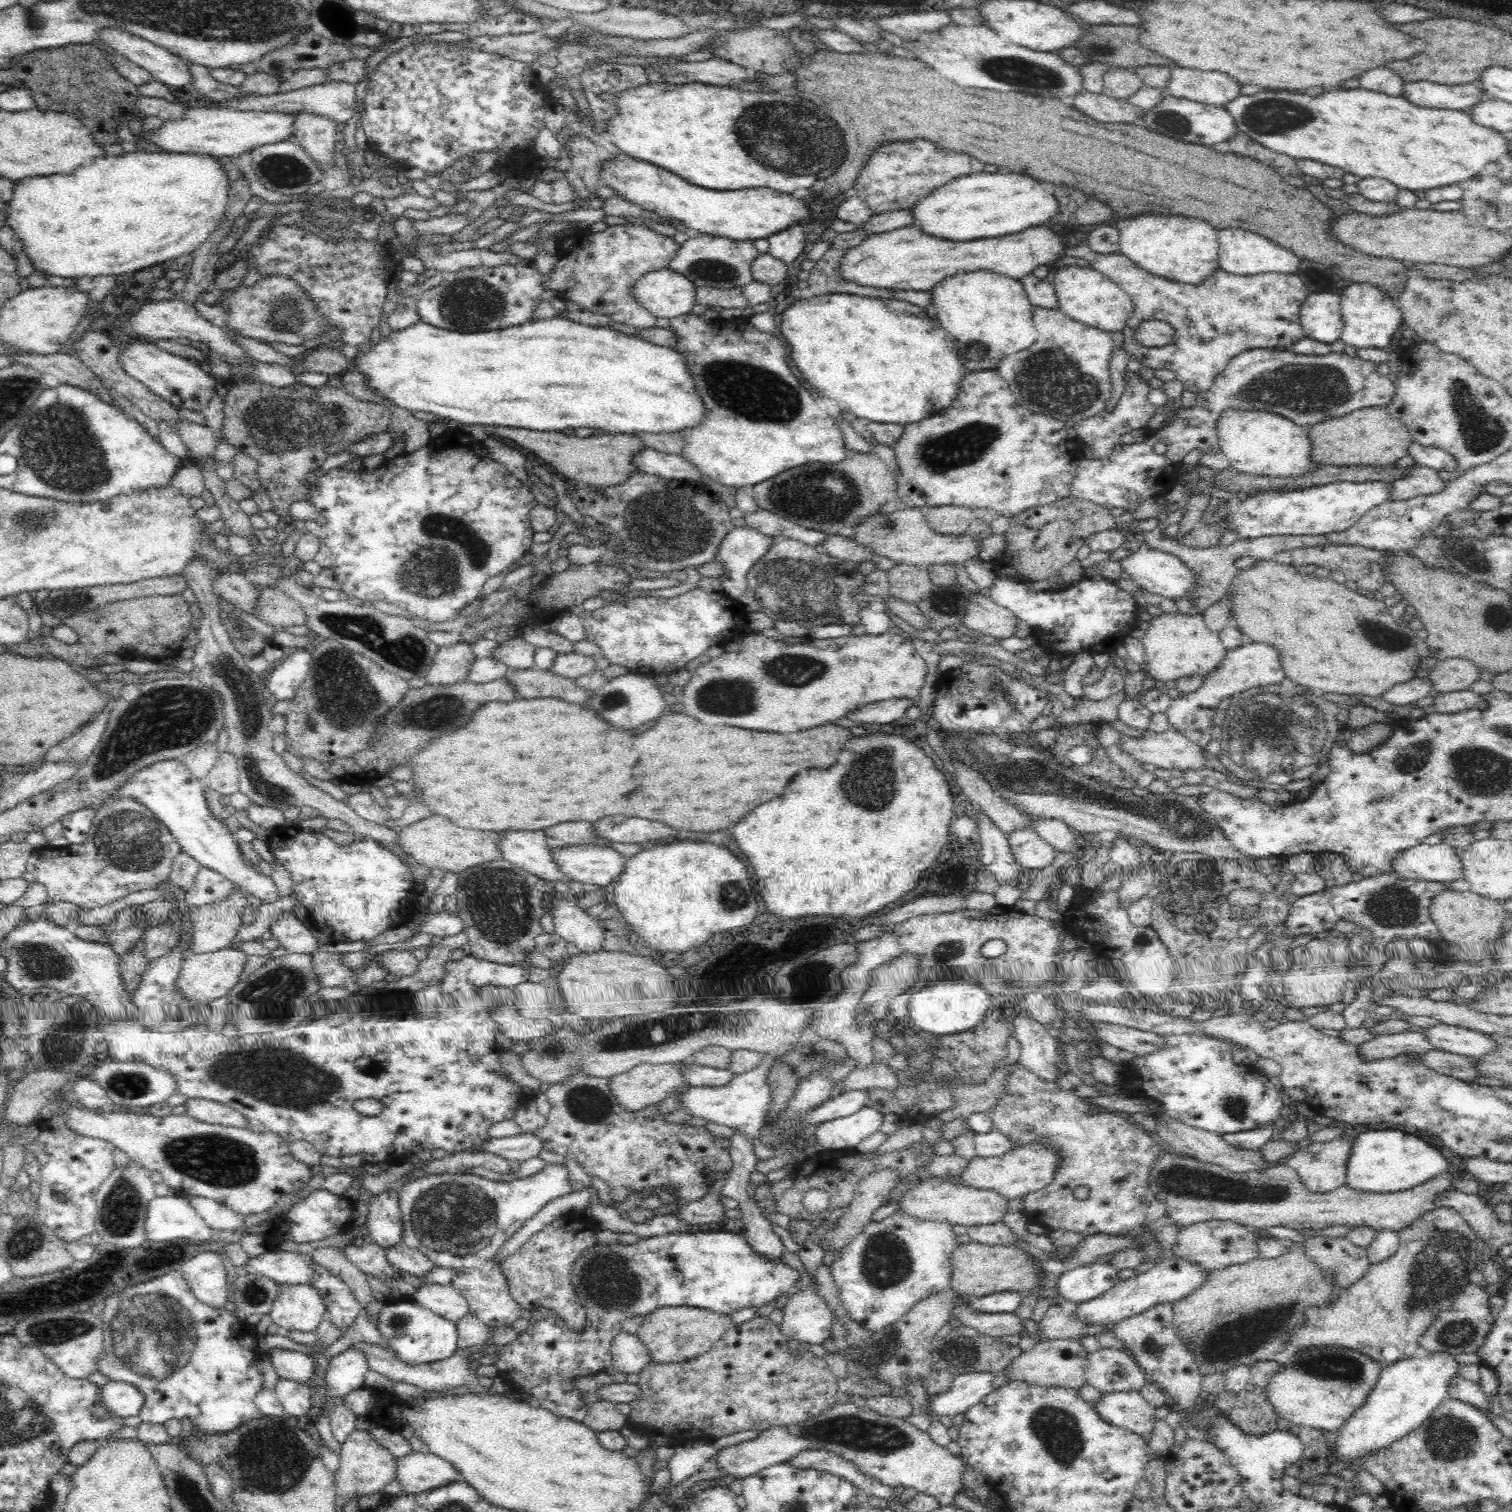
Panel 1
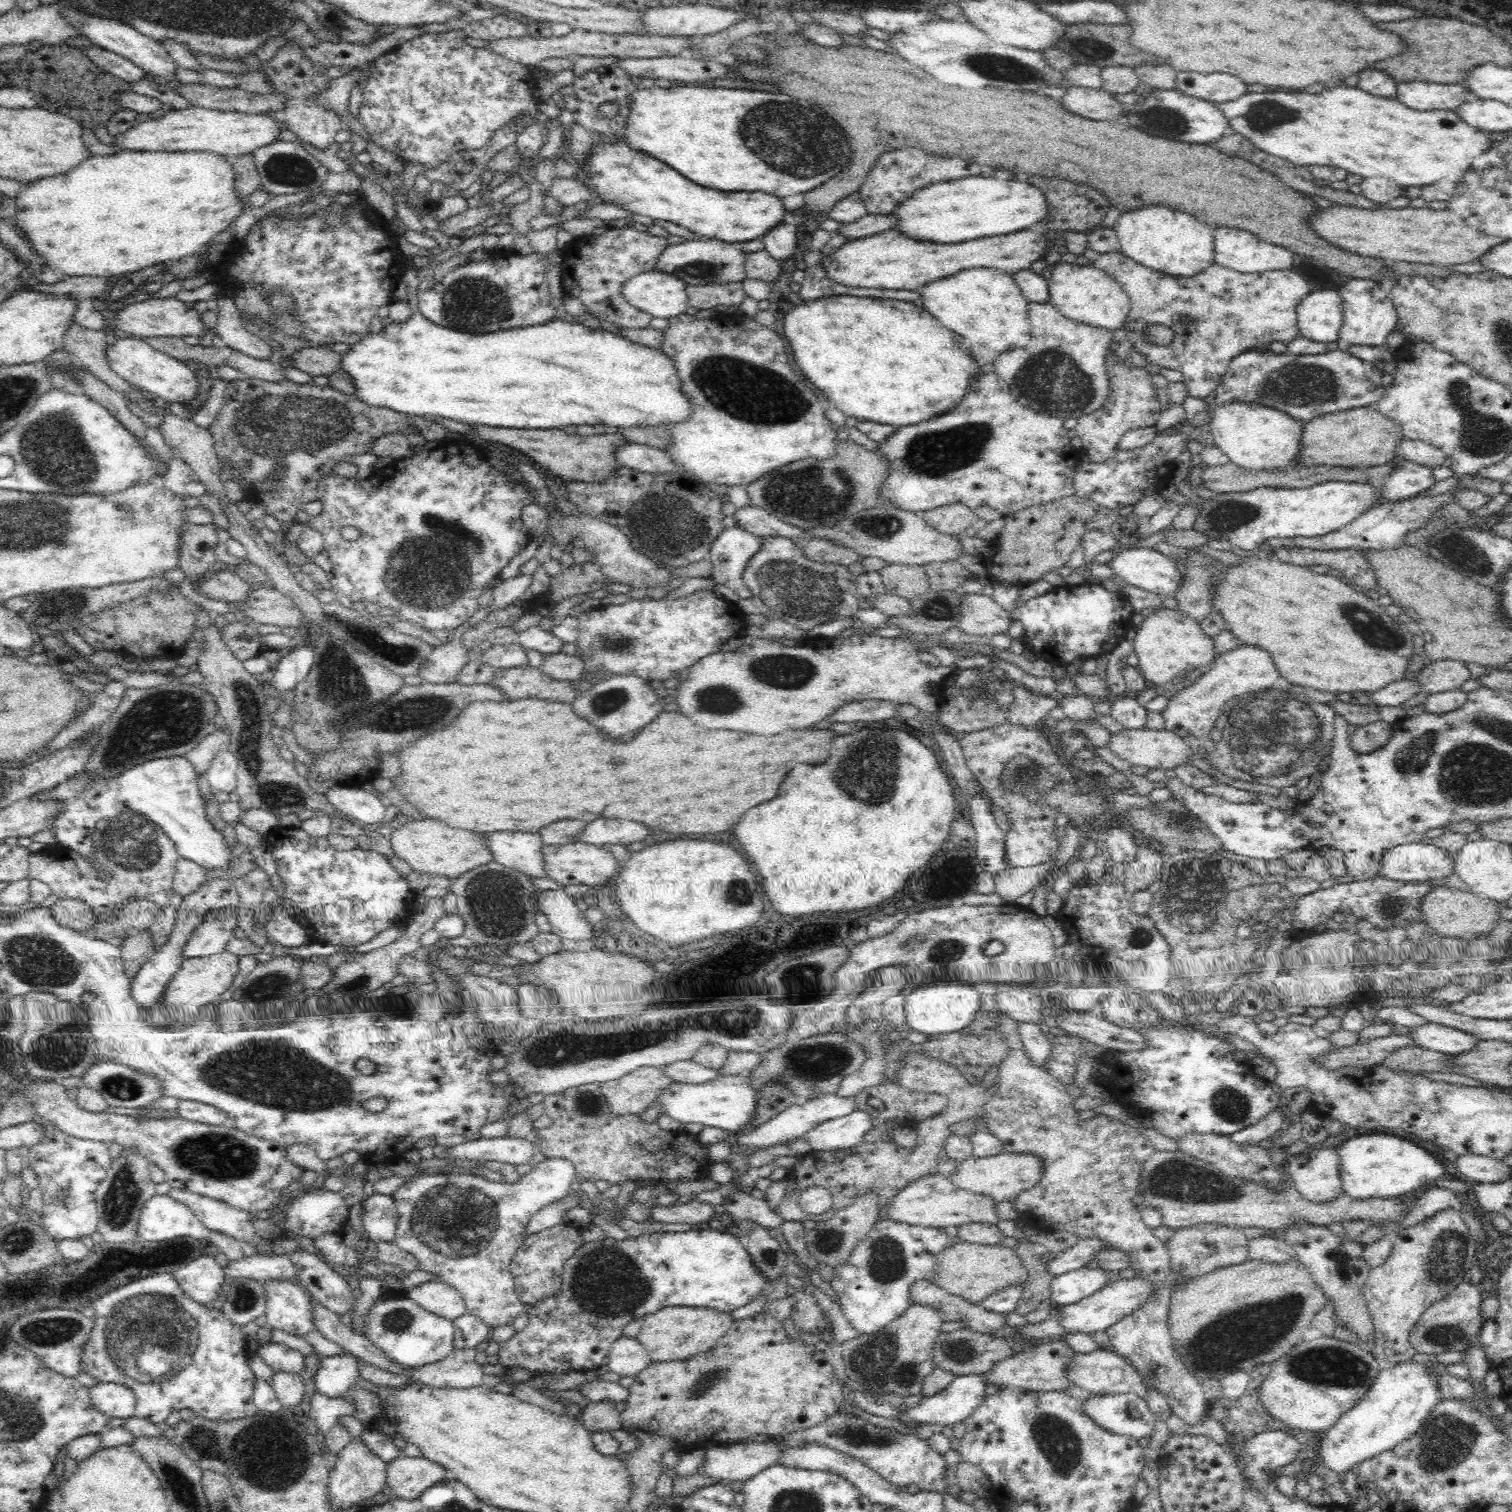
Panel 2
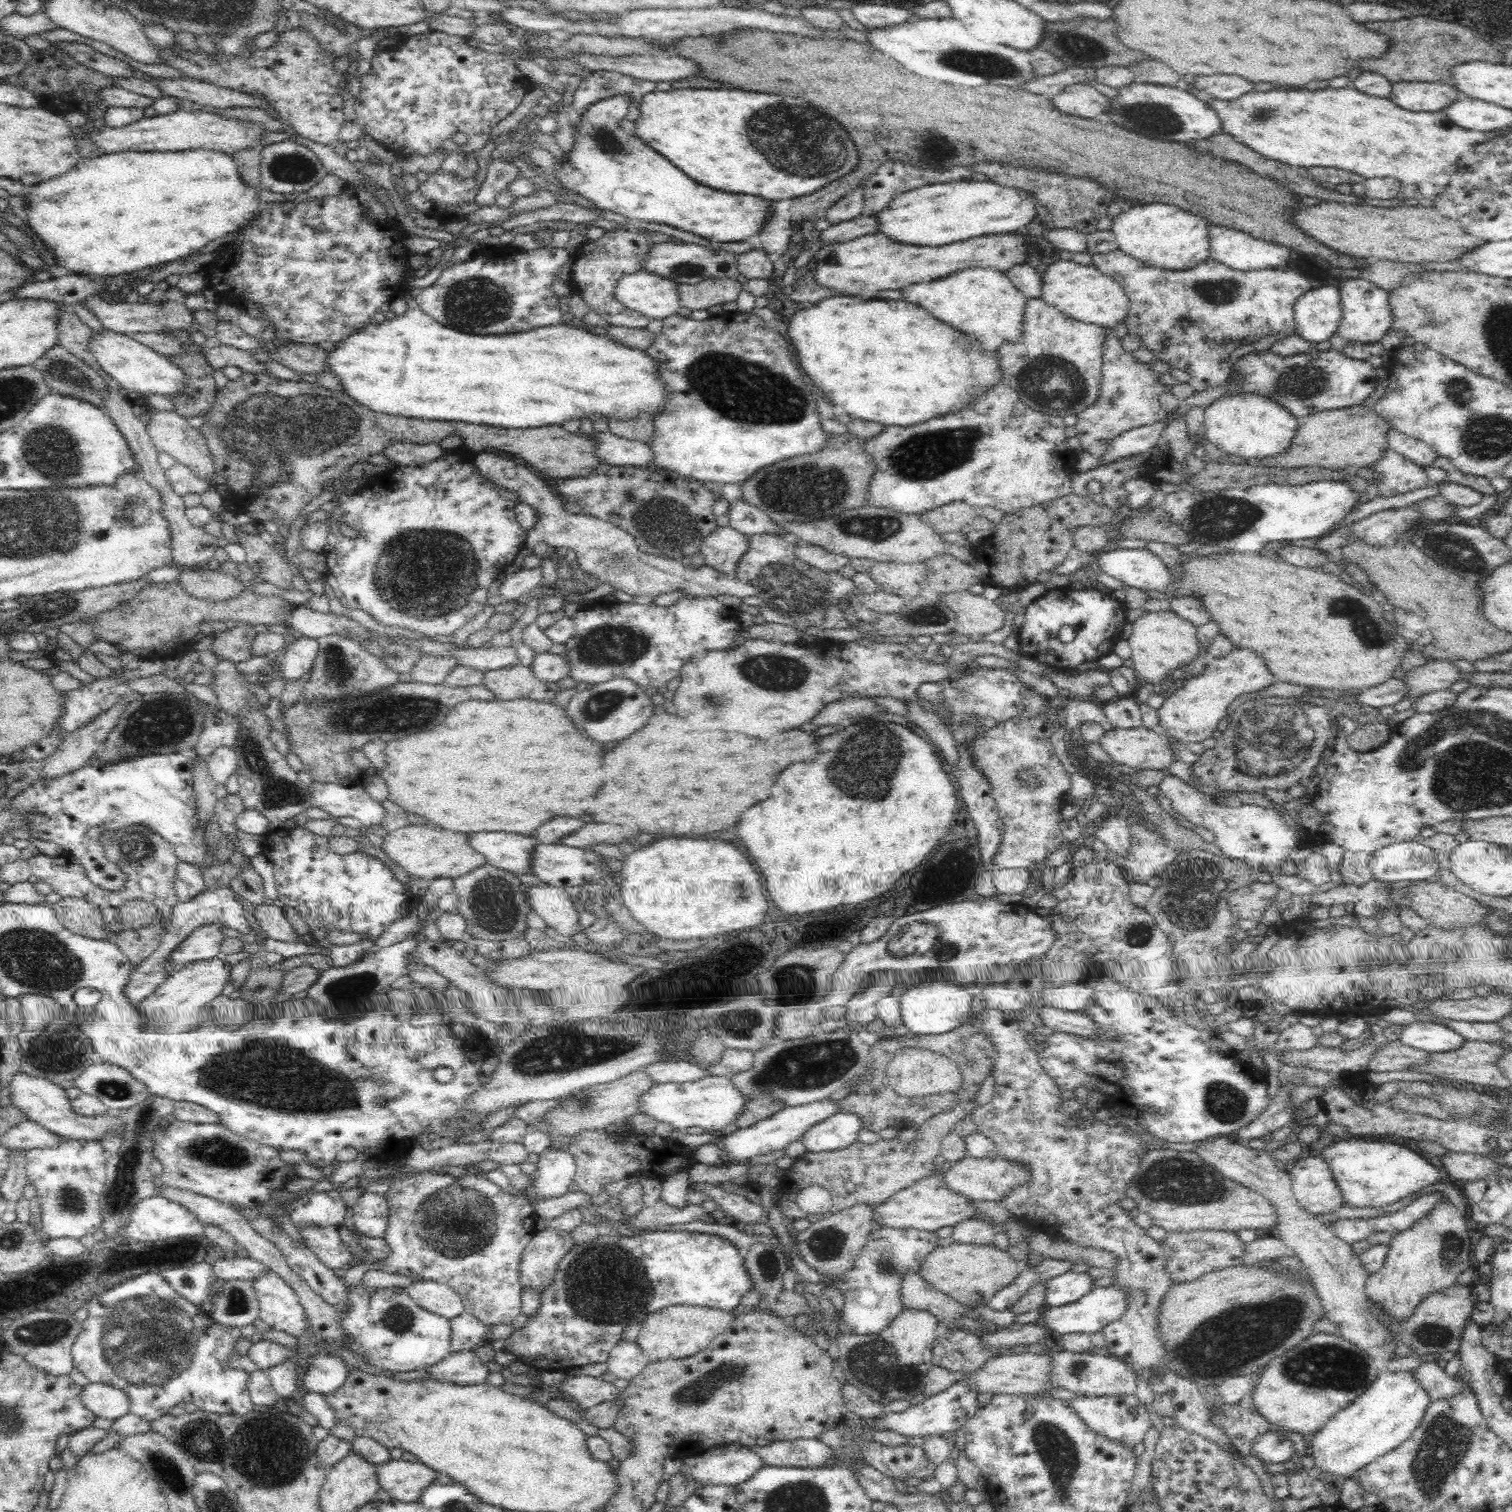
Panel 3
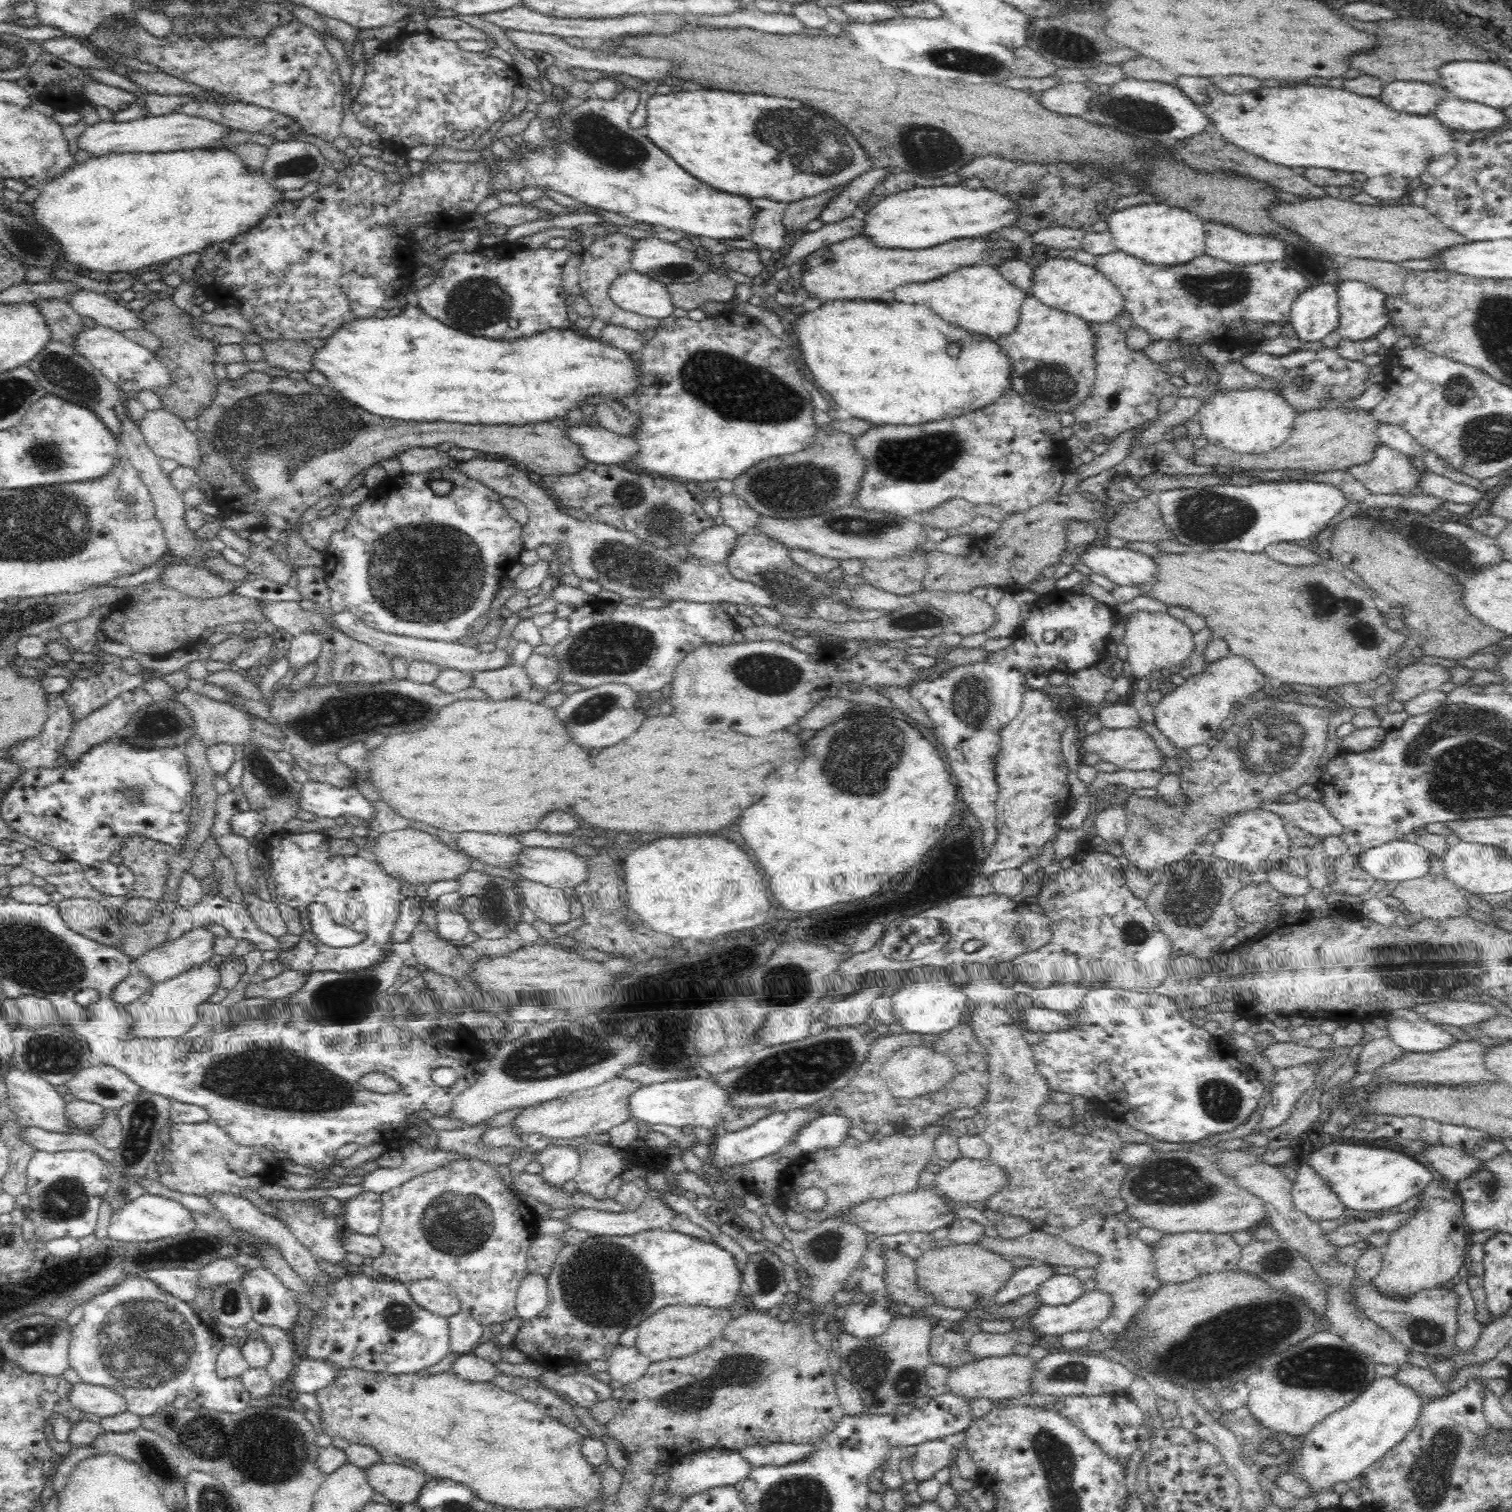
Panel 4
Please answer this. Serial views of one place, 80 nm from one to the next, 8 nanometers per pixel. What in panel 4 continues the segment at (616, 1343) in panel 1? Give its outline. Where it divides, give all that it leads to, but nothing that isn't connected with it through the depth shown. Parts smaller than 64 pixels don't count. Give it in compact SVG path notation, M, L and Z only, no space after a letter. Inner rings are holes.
M618 1345L610 1355L608 1374L621 1386L638 1380L651 1365L650 1359L638 1351L635 1345Z

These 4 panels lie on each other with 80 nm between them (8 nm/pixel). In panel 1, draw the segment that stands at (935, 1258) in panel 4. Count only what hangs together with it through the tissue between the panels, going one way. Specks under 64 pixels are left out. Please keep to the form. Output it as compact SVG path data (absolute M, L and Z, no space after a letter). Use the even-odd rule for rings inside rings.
M976 1241L958 1244L950 1252L950 1278L948 1289L958 1297L965 1294L968 1300L982 1298L995 1294L998 1291L1018 1291L1023 1296L1038 1293L1042 1297L1054 1298L1057 1294L1056 1280L1058 1275L1048 1273L1039 1280L1040 1288L1037 1290L1038 1273L1034 1267L1034 1261L1028 1257L1023 1249L1014 1245L988 1246Z

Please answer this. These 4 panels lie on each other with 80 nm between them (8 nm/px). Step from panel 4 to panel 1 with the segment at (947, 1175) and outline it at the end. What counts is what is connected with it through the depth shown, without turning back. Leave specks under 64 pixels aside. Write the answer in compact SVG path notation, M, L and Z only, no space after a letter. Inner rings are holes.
M1038 1141L1028 1143L1028 1146L1022 1146L1022 1148L1014 1148L1000 1157L972 1158L958 1178L961 1180L960 1185L973 1190L990 1190L1006 1201L1011 1201L1045 1188L1052 1182L1060 1162L1061 1159L1057 1156L1056 1150L1043 1146Z

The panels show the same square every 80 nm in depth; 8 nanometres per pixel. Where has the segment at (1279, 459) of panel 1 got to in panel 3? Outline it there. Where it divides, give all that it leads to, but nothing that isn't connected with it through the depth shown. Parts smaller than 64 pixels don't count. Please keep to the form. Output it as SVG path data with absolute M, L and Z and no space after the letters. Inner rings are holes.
M1259 392L1226 394L1206 405L1203 415L1203 441L1208 441L1225 454L1257 460L1286 450L1300 423L1299 417L1288 412L1279 402L1274 402Z

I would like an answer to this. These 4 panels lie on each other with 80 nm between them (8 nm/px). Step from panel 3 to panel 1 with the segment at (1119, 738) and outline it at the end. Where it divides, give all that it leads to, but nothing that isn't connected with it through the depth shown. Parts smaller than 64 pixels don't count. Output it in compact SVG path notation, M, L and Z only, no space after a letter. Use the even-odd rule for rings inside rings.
M1146 730L1138 737L1122 735L1117 745L1140 764L1145 762L1157 766L1162 775L1172 768L1196 770L1206 763L1200 746L1176 730L1162 733Z

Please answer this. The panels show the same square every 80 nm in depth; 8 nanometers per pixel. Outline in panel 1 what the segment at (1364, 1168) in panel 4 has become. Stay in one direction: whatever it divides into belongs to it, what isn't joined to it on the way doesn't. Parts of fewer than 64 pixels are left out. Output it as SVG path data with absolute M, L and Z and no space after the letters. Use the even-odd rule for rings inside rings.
M1395 1129L1371 1130L1352 1138L1345 1185L1359 1194L1394 1194L1412 1190L1446 1172L1444 1156L1416 1135Z

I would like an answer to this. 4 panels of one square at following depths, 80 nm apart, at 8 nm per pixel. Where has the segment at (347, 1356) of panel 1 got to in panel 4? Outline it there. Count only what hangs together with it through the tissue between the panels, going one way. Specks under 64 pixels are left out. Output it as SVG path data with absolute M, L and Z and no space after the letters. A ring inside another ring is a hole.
M306 1358L295 1366L292 1372L294 1372L293 1375L290 1375L293 1386L292 1395L297 1395L312 1393L324 1388L336 1378L339 1370L326 1362Z

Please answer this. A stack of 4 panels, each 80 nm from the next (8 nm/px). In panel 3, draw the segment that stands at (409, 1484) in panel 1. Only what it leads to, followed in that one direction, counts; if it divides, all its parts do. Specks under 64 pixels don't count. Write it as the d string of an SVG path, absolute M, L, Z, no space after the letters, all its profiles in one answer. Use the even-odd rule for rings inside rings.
M399 1459L376 1465L378 1488L385 1490L391 1500L416 1502L422 1490L436 1477L436 1471L420 1462Z

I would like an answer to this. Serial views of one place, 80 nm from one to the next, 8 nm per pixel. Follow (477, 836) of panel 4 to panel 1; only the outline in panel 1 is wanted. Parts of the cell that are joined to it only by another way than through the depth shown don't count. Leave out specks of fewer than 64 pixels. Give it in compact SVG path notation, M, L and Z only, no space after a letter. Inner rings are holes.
M508 830L508 832L498 833L498 849L502 860L526 870L543 881L563 880L566 883L566 877L552 861L548 848L542 830L538 832Z

